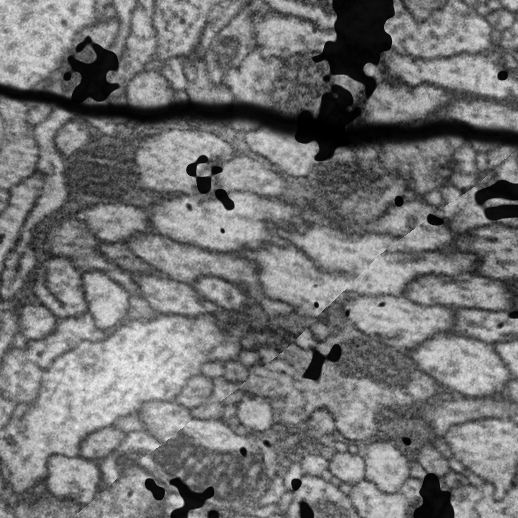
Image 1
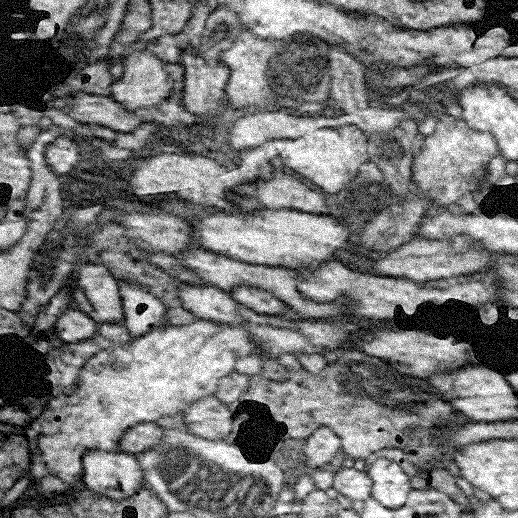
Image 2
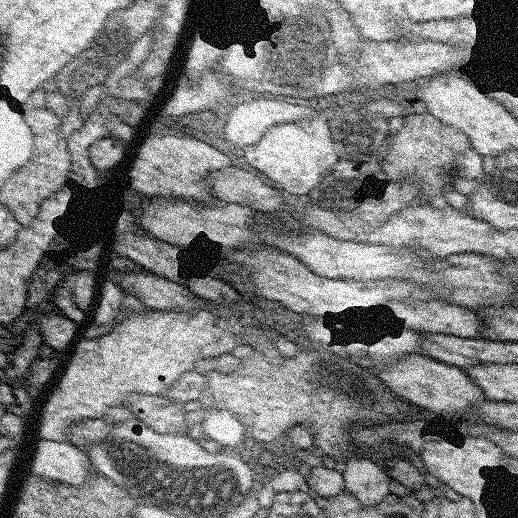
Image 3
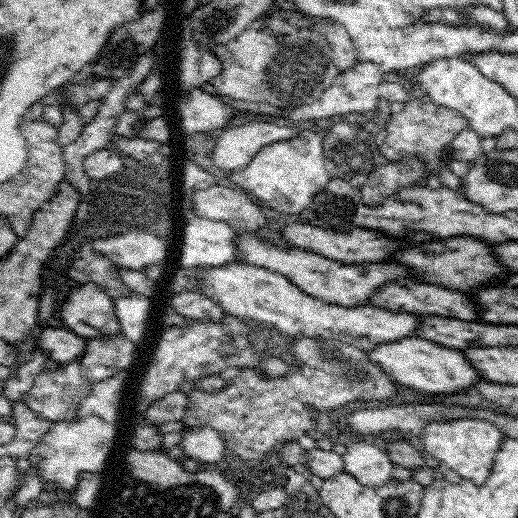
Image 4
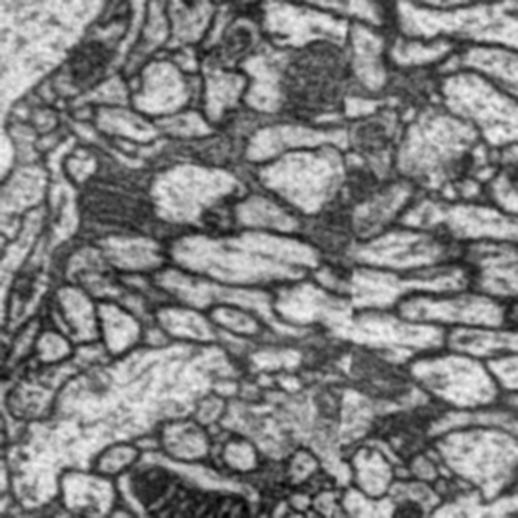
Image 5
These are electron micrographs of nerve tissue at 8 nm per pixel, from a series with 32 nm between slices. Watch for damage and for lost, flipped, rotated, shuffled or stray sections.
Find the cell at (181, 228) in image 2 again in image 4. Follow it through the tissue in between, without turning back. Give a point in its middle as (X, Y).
(133, 251)

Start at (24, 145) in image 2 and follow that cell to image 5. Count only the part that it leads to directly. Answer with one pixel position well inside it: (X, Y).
(47, 142)

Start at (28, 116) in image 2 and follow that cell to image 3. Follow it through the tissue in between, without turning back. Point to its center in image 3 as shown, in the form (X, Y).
(58, 103)

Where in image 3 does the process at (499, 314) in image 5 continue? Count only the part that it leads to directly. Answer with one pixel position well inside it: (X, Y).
(423, 317)

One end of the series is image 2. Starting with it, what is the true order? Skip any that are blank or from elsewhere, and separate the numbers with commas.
2, 5, 1, 3, 4

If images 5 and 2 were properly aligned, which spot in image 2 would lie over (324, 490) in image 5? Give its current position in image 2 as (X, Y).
(346, 467)

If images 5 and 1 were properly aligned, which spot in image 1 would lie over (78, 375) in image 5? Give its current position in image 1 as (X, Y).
(67, 353)

